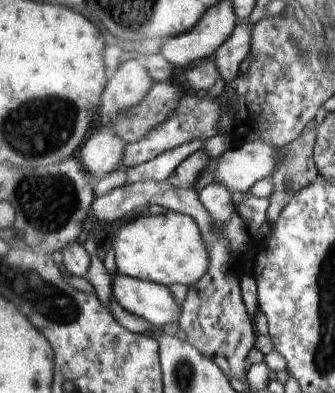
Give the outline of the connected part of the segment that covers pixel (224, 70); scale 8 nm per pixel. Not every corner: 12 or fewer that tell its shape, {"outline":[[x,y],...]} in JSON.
{"outline":[[239,21],[215,53],[226,83],[237,77],[250,49],[251,25]]}

